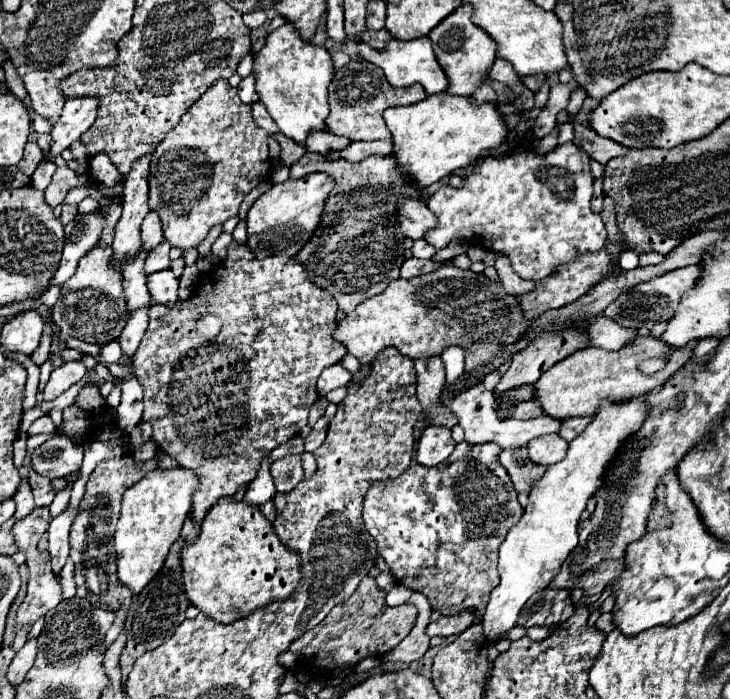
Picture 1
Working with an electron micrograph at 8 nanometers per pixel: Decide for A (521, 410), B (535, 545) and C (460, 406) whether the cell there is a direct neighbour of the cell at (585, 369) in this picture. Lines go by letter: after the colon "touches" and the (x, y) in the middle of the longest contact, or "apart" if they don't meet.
A: touches (538, 399)
B: touches (615, 402)
C: touches (553, 416)

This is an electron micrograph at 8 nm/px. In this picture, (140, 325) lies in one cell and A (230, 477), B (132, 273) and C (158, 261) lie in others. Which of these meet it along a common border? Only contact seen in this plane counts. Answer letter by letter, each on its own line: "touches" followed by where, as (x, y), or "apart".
A: touches (143, 332)
B: touches (137, 310)
C: apart

